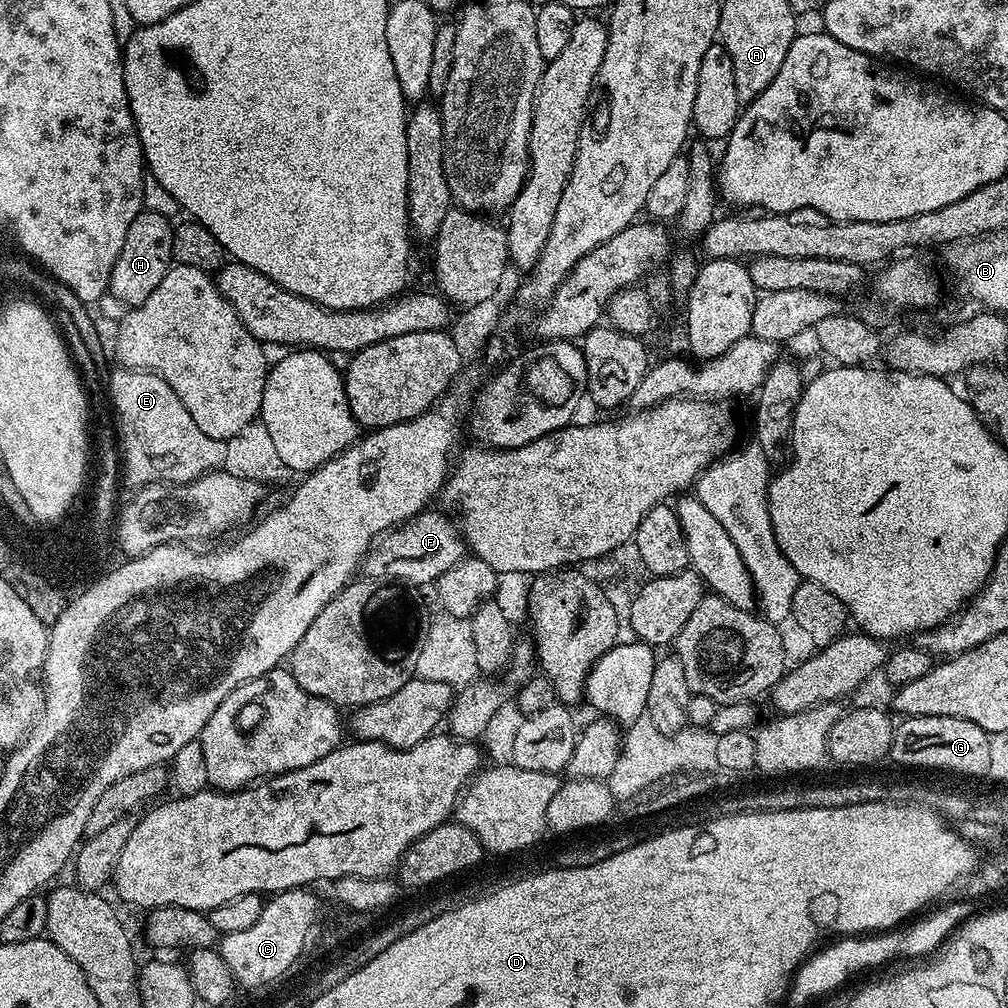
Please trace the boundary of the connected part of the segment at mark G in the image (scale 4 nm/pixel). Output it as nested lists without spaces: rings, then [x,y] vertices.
[[[910,716],[895,725],[890,756],[908,768],[937,768],[960,776],[983,777],[990,766],[990,744],[990,733],[966,718]]]

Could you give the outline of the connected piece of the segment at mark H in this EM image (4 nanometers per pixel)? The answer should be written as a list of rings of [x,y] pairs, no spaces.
[[[142,210],[134,222],[130,222],[130,230],[126,230],[126,242],[122,242],[122,251],[118,253],[118,262],[114,262],[114,270],[110,274],[108,292],[126,306],[135,306],[146,302],[150,294],[154,294],[154,286],[166,278],[168,269],[172,267],[172,230],[174,224],[169,217],[159,212]]]

